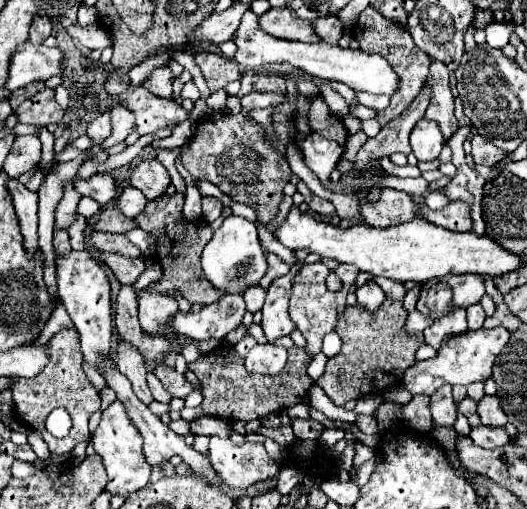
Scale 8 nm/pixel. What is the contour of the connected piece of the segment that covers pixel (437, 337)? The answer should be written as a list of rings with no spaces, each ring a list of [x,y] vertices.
[[[453,309],[445,317],[435,319],[435,323],[423,331],[425,343],[431,345],[435,351],[441,349],[441,343],[449,337],[461,335],[467,331],[467,319],[465,319],[465,309]]]

